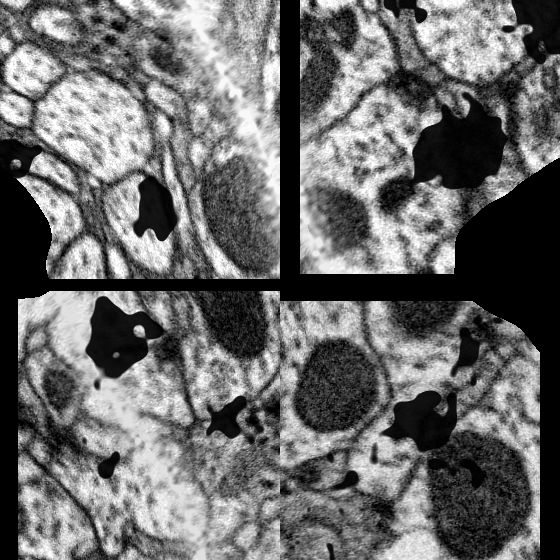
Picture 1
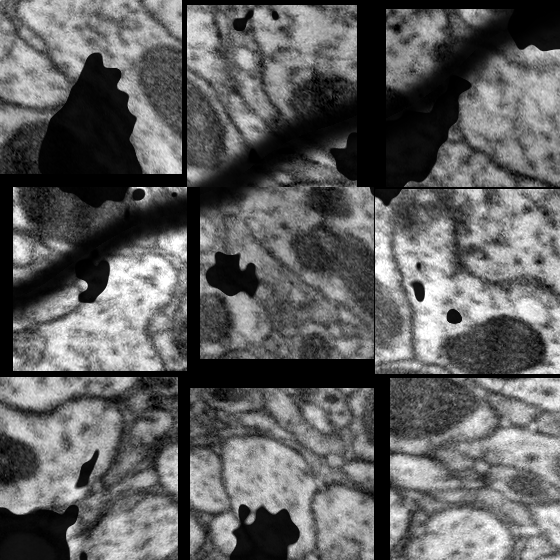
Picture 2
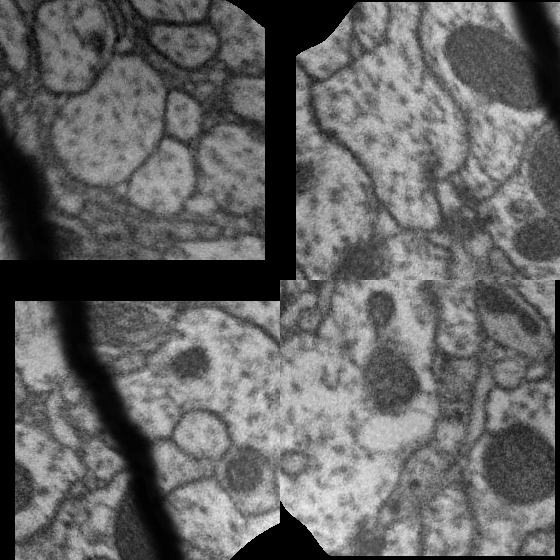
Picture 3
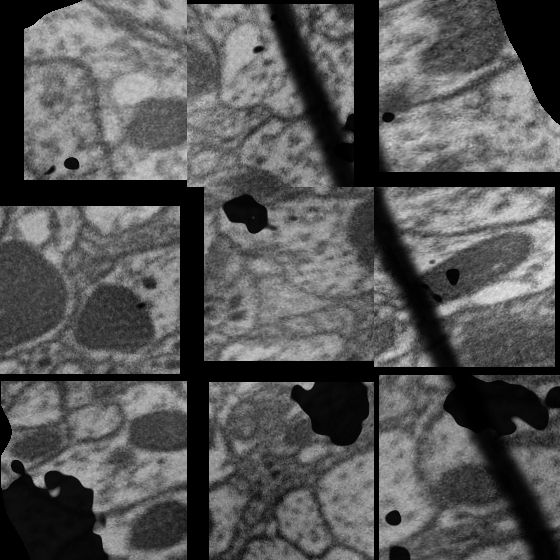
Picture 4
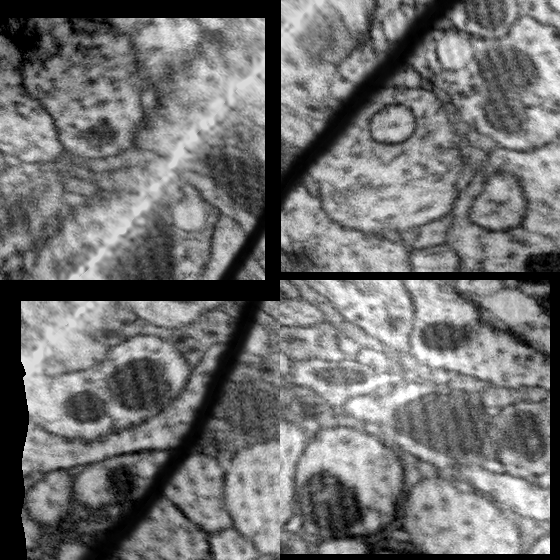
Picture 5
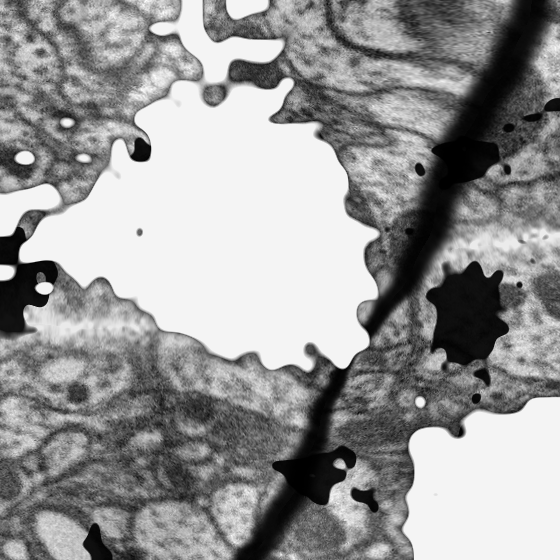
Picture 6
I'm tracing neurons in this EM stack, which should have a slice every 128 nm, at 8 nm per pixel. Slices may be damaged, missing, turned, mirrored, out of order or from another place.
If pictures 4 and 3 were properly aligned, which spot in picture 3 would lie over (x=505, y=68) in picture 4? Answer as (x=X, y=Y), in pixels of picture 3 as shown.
(x=328, y=141)

